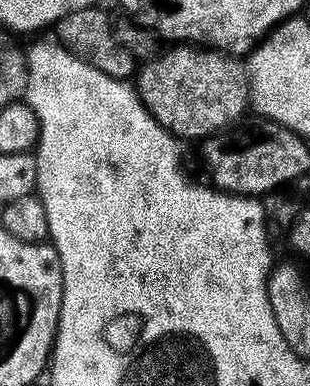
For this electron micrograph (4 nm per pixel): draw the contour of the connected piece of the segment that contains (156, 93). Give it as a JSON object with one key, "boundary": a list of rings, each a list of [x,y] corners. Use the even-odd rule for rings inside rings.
{"boundary":[[[181,45],[176,49],[178,51],[174,55],[165,53],[149,61],[146,67],[144,64],[136,76],[137,93],[145,102],[147,110],[155,117],[155,121],[159,121],[159,125],[166,127],[172,135],[177,136],[181,141],[186,141],[185,139],[201,141],[206,137],[216,136],[218,133],[232,128],[238,122],[236,119],[245,110],[248,112],[251,107],[251,92],[246,64],[240,58],[212,49],[198,49],[193,45]]]}

